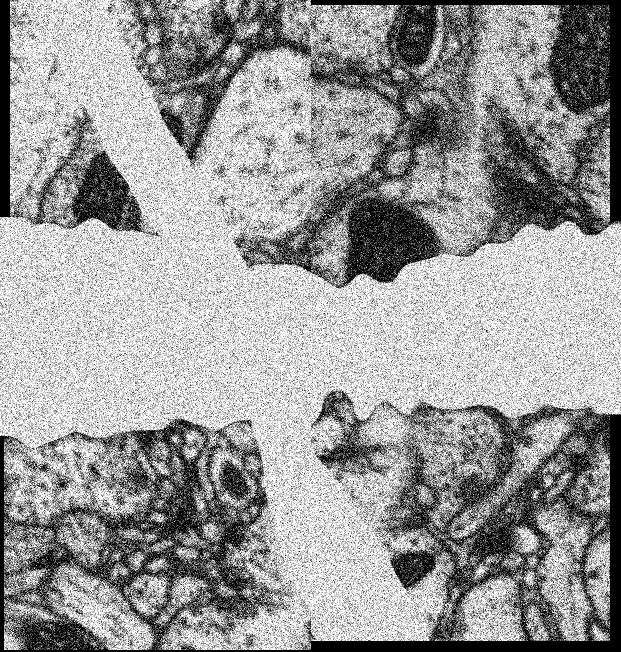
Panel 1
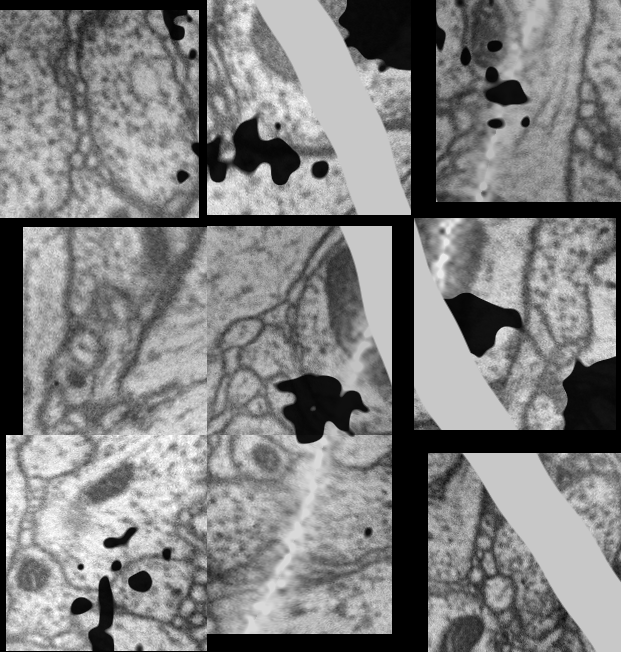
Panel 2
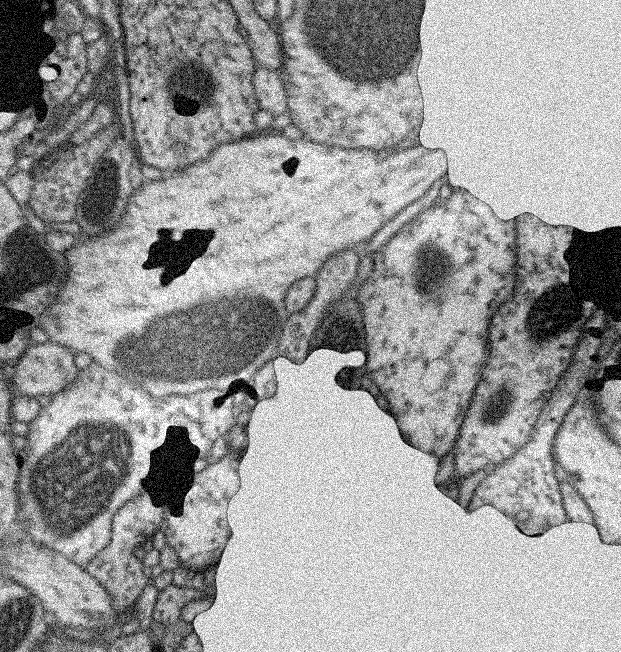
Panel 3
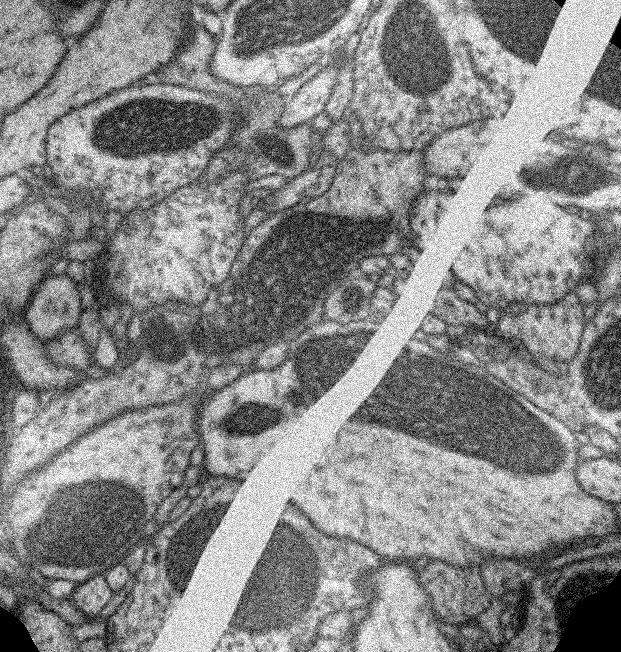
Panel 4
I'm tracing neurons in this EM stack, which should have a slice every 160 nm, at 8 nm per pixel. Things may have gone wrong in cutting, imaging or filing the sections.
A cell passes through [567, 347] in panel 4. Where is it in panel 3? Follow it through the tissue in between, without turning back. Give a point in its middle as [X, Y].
[125, 580]

